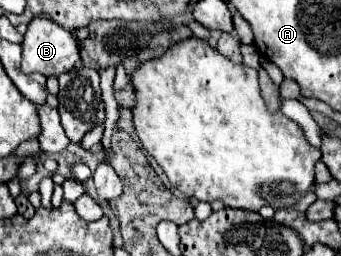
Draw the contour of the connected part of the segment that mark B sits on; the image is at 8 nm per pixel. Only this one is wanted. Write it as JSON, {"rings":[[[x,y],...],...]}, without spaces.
{"rings":[[[37,16],[29,22],[29,28],[25,32],[23,40],[23,60],[21,60],[21,72],[33,74],[39,72],[43,76],[59,76],[63,72],[69,72],[79,62],[79,44],[71,32],[61,28],[59,24],[47,20],[47,16]]]}

